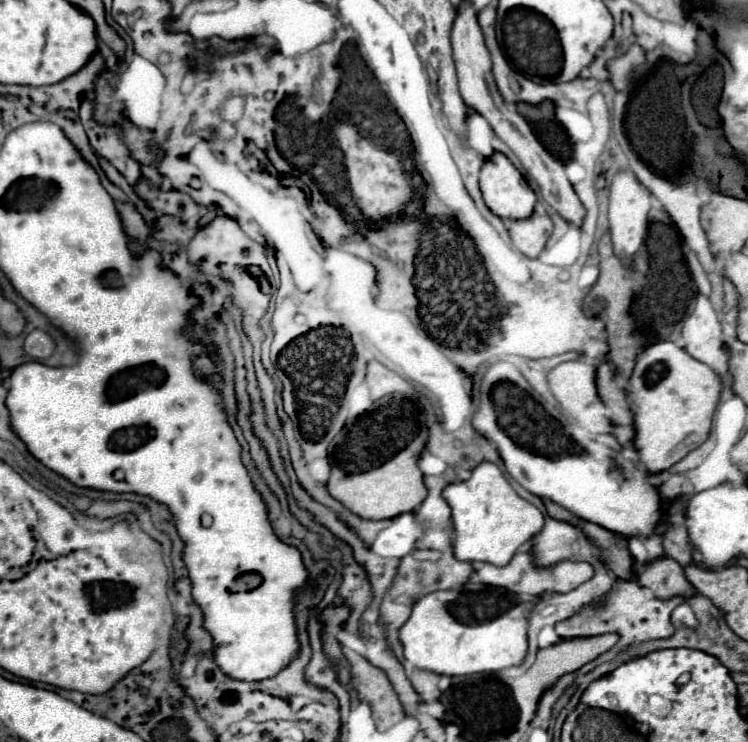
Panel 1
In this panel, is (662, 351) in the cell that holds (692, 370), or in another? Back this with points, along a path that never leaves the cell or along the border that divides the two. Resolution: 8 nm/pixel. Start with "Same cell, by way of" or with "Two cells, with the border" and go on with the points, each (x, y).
Same cell, by way of (677, 361)

